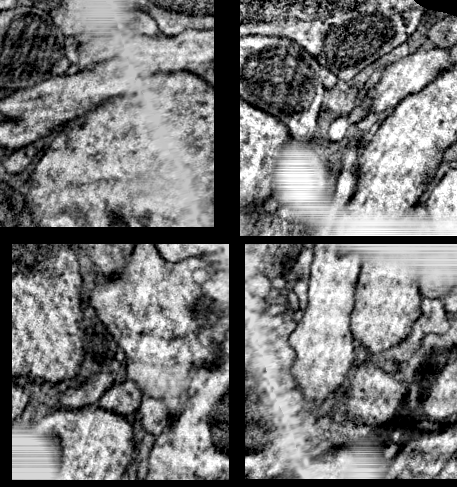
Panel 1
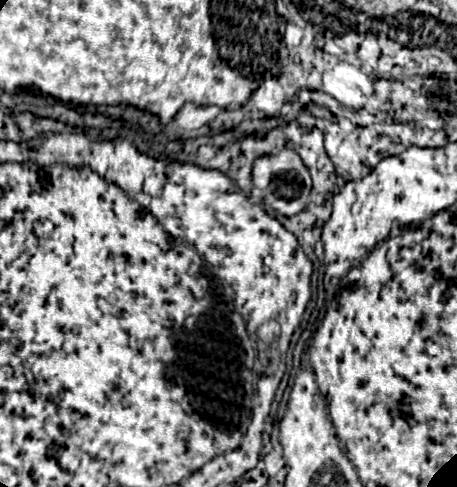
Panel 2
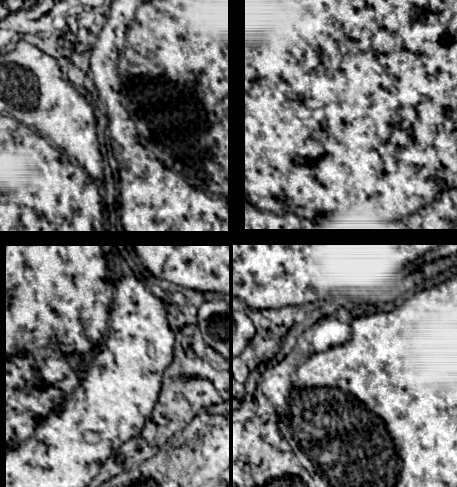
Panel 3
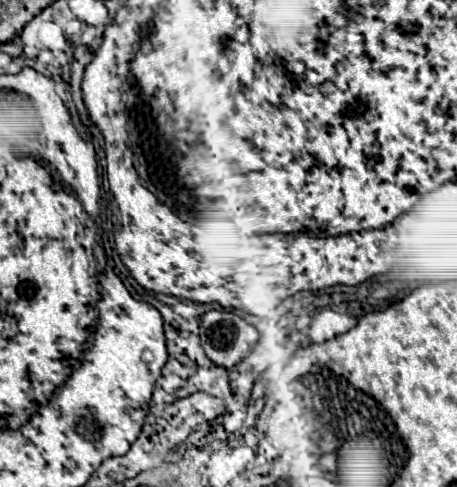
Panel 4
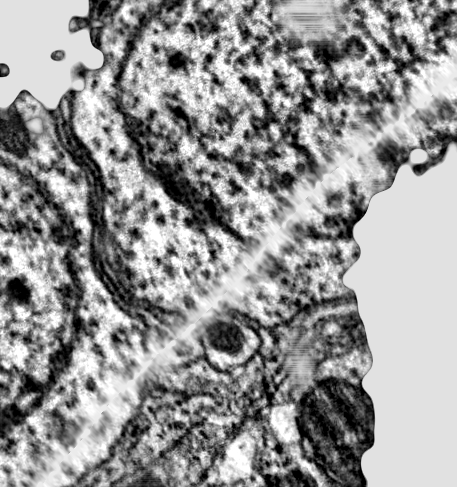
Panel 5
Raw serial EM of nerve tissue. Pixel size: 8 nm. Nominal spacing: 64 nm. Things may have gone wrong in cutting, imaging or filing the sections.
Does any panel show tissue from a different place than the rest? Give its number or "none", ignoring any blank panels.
1

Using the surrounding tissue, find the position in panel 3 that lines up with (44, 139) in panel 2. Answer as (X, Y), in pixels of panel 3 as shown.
(456, 213)

